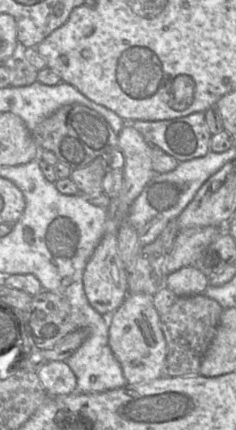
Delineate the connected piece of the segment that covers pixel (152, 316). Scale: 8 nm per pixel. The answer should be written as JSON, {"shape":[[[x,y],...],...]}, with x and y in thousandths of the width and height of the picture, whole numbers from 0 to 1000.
{"shape":[[[538,684],[521,705],[462,735],[462,805],[513,849],[538,893],[593,893],[695,874],[708,800],[648,688]]]}

